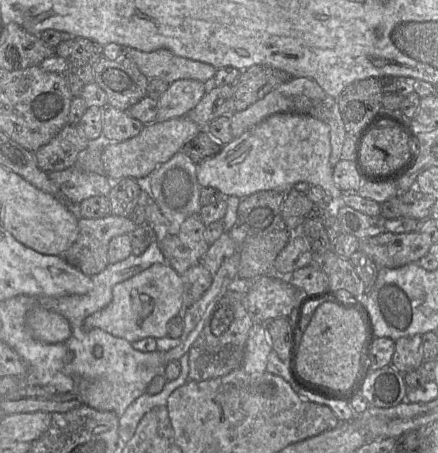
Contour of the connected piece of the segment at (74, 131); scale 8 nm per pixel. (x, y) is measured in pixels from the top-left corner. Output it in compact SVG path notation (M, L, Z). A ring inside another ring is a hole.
M66 124L49 143L34 153L37 165L46 173L70 168L76 164L88 142L76 125Z

